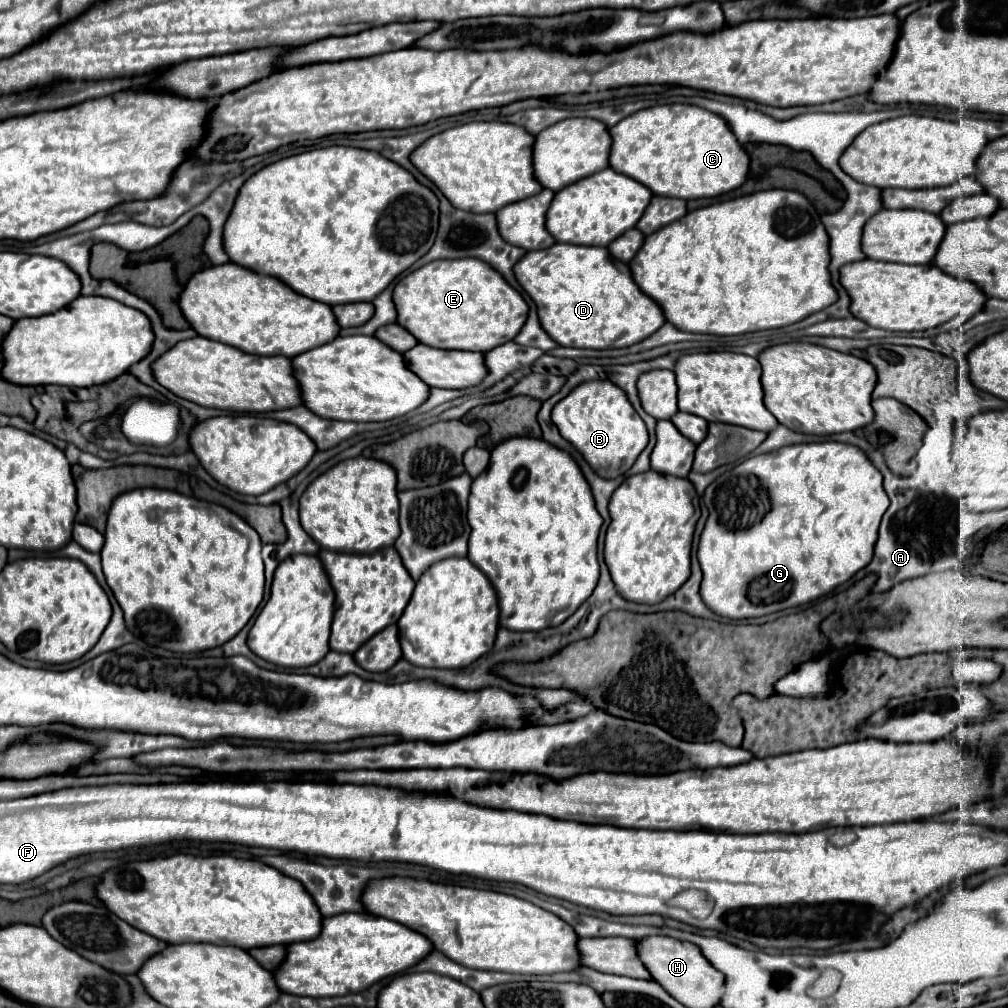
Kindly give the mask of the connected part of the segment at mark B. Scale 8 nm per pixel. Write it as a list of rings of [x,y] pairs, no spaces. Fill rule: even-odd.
[[[591,380],[573,388],[561,402],[555,404],[551,418],[561,436],[567,438],[603,478],[625,474],[649,440],[645,422],[637,416],[625,392],[607,380]]]

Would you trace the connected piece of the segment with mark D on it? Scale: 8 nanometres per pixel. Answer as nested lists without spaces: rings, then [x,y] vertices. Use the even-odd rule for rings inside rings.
[[[557,242],[547,250],[527,252],[513,272],[535,302],[541,328],[559,346],[625,348],[645,340],[665,322],[661,308],[633,282],[629,266],[615,260],[607,248]]]

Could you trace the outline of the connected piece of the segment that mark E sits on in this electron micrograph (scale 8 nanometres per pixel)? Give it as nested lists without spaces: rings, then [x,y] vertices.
[[[475,258],[463,260],[437,260],[429,262],[411,274],[403,276],[393,290],[393,302],[397,308],[397,324],[411,332],[417,342],[441,348],[441,350],[469,350],[469,352],[489,352],[495,346],[501,346],[513,340],[527,318],[527,304],[521,294],[511,288],[499,272],[495,272],[489,264]]]

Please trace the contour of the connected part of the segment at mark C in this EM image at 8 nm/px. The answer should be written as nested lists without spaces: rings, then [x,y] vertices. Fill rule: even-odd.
[[[665,104],[639,110],[615,126],[609,128],[611,134],[611,152],[609,152],[609,166],[643,186],[647,186],[657,196],[671,196],[671,198],[711,198],[725,194],[733,188],[739,188],[749,170],[749,156],[741,148],[741,144],[731,136],[731,130],[723,122],[721,116],[707,112],[699,106],[689,104]]]

